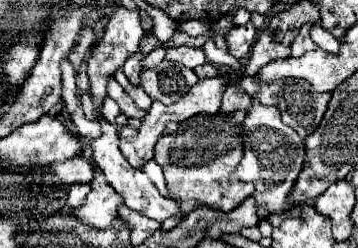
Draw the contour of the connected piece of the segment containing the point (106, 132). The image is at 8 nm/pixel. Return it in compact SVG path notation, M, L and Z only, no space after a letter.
M99 112L97 120L101 122L101 136L95 138L95 140L89 140L87 144L89 144L89 148L91 148L91 154L93 154L93 160L95 160L97 168L105 174L107 182L115 188L115 192L119 192L119 194L123 196L125 204L127 204L129 208L133 208L133 210L143 212L145 216L149 216L149 218L153 218L153 220L159 220L159 222L163 222L163 220L169 218L169 216L181 216L179 204L177 204L175 200L163 198L163 196L157 192L155 184L149 180L149 176L147 176L145 172L141 172L141 170L133 170L133 168L129 166L129 162L123 158L123 154L121 154L121 150L119 150L119 132L117 132L117 126L111 124L111 122L107 122L101 112Z

